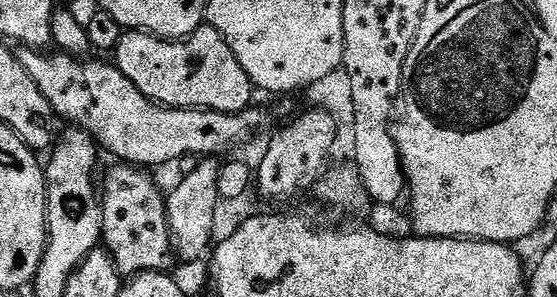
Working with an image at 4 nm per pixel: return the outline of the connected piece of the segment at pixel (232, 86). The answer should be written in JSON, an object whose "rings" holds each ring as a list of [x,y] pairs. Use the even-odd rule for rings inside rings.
{"rings":[[[202,26],[183,40],[163,40],[150,32],[124,33],[115,66],[148,100],[166,108],[200,108],[210,112],[244,112],[255,95],[253,83],[231,54],[231,46],[214,28]]]}

